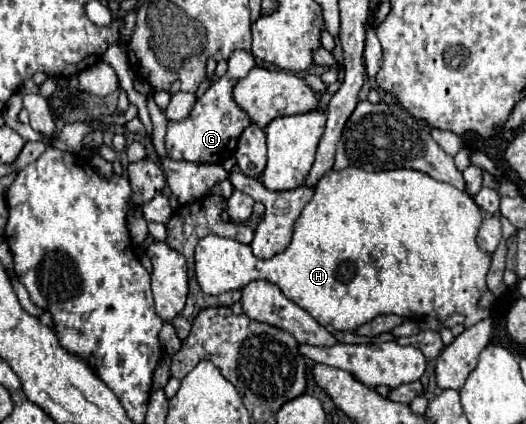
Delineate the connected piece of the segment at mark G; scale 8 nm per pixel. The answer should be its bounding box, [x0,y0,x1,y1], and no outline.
[166,49,258,163]

